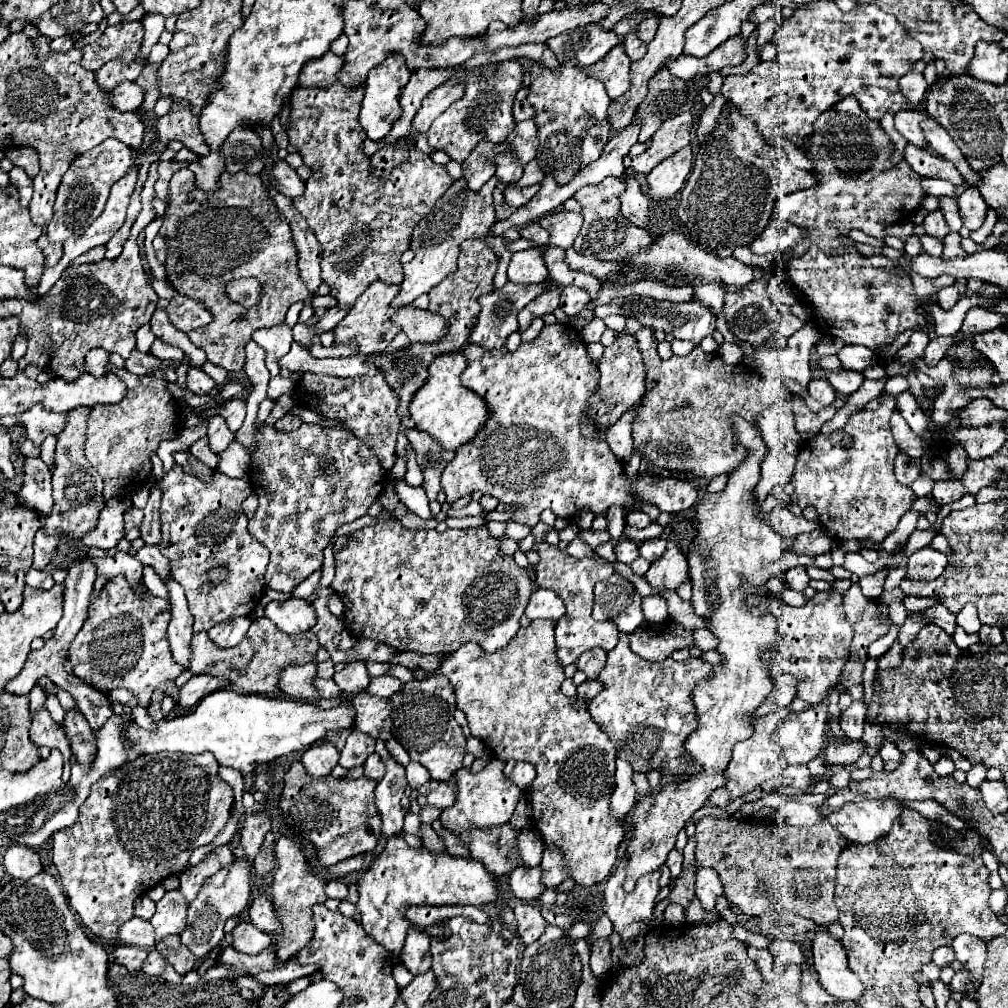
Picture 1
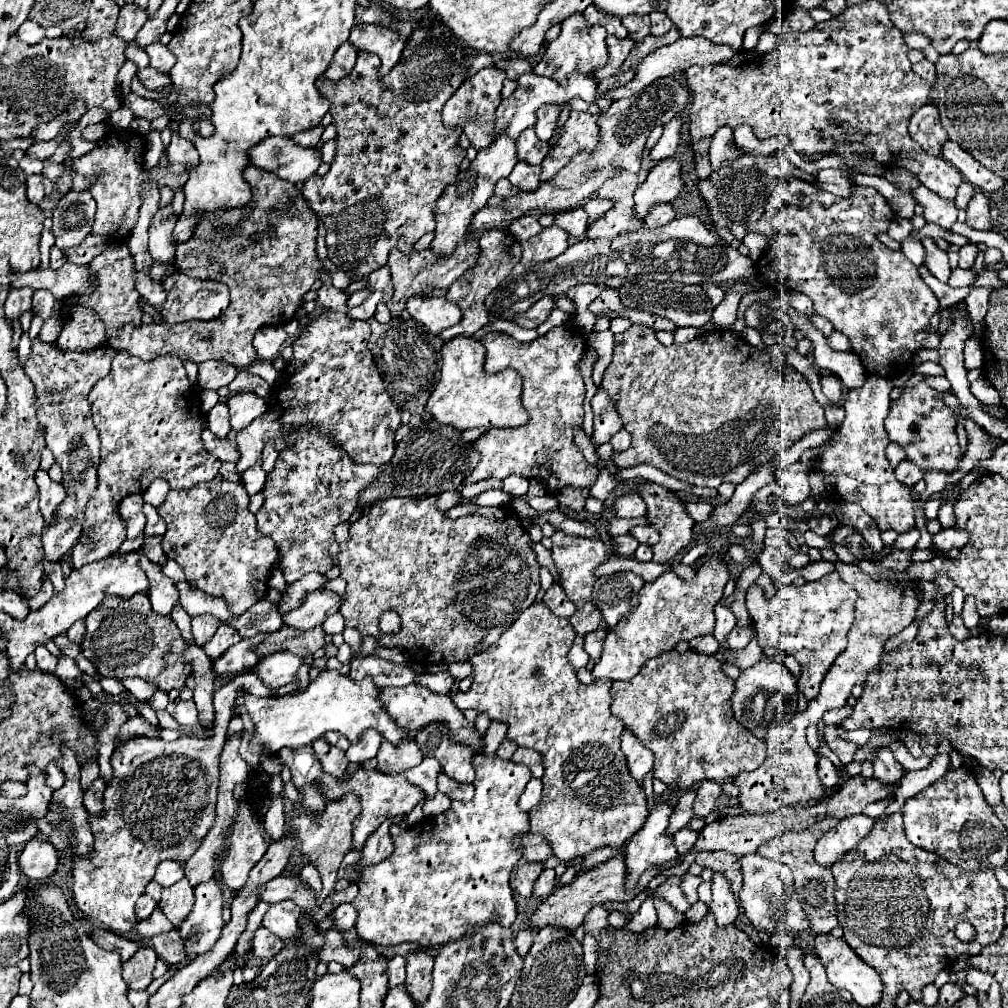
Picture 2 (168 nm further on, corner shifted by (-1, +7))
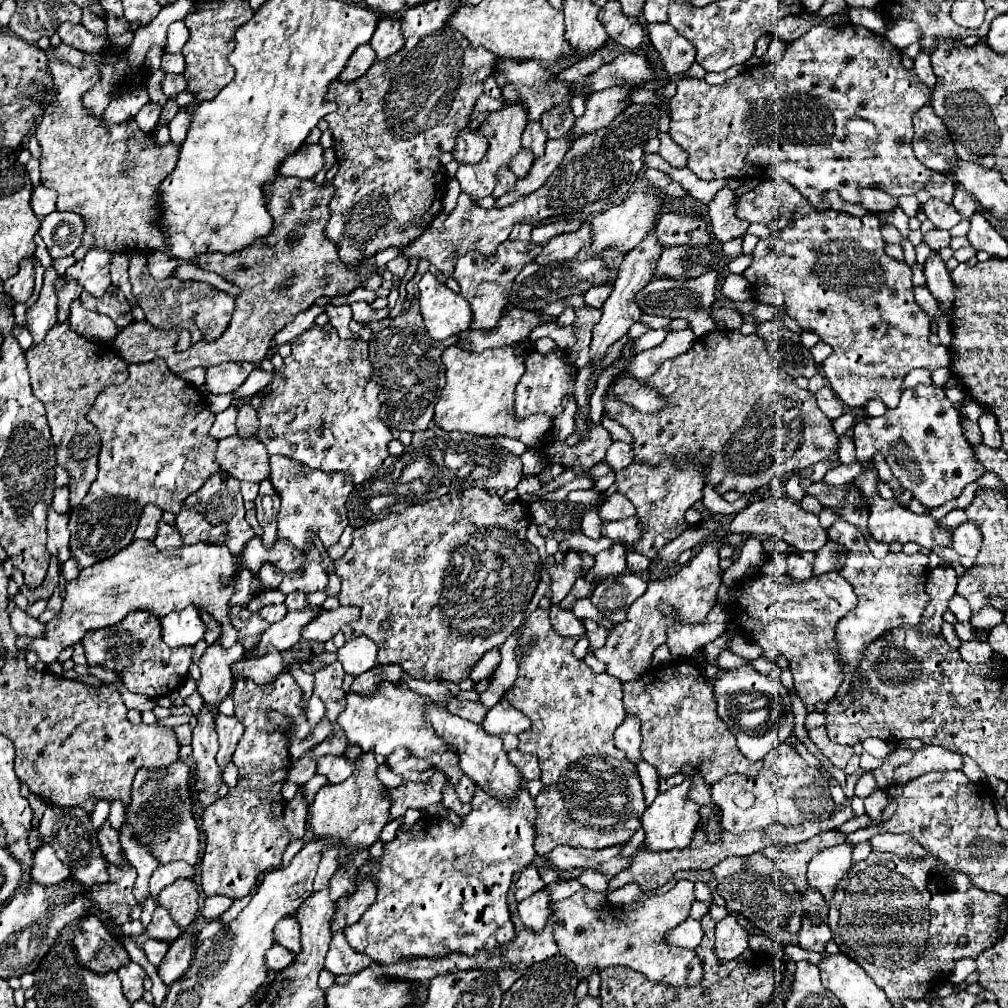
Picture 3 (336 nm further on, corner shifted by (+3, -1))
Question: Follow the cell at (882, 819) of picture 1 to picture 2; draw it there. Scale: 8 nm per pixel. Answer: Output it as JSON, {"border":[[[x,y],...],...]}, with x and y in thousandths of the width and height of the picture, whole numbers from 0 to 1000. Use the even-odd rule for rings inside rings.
{"border":[[[843,809],[843,811],[835,813],[829,822],[821,824],[821,826],[812,834],[812,838],[810,838],[810,842],[808,842],[808,854],[810,854],[812,858],[815,858],[815,860],[825,860],[831,852],[835,852],[835,848],[837,848],[839,844],[845,844],[845,842],[865,824],[865,820],[867,820],[867,813],[865,813],[865,811],[859,811],[859,809]]]}

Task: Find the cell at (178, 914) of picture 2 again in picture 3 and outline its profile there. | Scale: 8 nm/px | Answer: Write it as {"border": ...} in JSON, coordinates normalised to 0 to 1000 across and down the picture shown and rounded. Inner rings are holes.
{"border":[[[177,872],[157,886],[157,896],[169,904],[179,922],[185,922],[196,906],[196,884],[192,874]]]}

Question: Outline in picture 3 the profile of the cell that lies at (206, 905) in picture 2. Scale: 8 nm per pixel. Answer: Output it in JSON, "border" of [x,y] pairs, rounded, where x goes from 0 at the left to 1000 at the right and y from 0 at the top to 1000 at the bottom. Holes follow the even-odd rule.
{"border":[[[181,924],[181,928],[169,936],[169,943],[165,945],[165,951],[161,953],[161,957],[157,957],[157,967],[165,977],[179,971],[188,959],[192,947],[192,934],[194,930],[190,924]]]}

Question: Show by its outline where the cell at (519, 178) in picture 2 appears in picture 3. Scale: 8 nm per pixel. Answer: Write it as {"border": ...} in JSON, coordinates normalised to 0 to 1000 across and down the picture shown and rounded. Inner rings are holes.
{"border":[[[518,148],[518,150],[508,158],[508,162],[506,162],[506,170],[508,170],[514,178],[518,178],[518,176],[524,174],[528,162],[530,162],[530,154],[526,154],[526,150]]]}

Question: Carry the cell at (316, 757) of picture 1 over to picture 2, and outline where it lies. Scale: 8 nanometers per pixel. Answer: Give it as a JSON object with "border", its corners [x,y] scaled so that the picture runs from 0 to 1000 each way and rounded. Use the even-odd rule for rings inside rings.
{"border":[[[313,733],[310,737],[310,743],[315,751],[315,755],[319,757],[319,763],[331,771],[339,771],[343,767],[343,761],[345,761],[345,753],[341,749],[339,743],[335,741],[329,741],[323,737],[323,733]]]}

